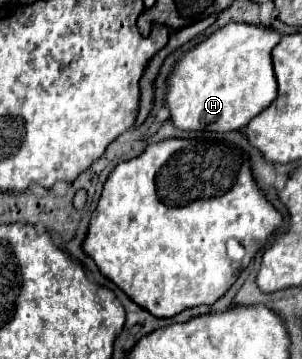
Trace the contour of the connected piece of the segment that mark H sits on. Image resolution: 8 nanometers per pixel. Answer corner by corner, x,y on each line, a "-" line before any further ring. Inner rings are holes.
229,23
187,51
167,77
169,119
183,131
239,131
277,97
271,51
281,35
263,25

